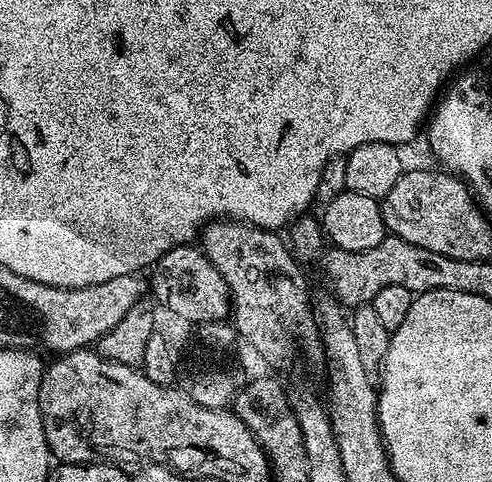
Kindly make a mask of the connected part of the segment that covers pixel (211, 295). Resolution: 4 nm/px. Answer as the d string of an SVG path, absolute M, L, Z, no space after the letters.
M192 243L180 244L178 248L167 250L167 254L163 254L157 263L152 265L151 273L153 277L148 277L147 284L151 289L151 296L158 300L167 311L173 316L178 316L181 320L186 320L189 324L200 326L202 324L215 324L224 321L231 312L231 301L229 299L229 287L227 282L223 282L223 274L219 274L219 270L215 270L213 263L207 259L200 247L194 246Z

